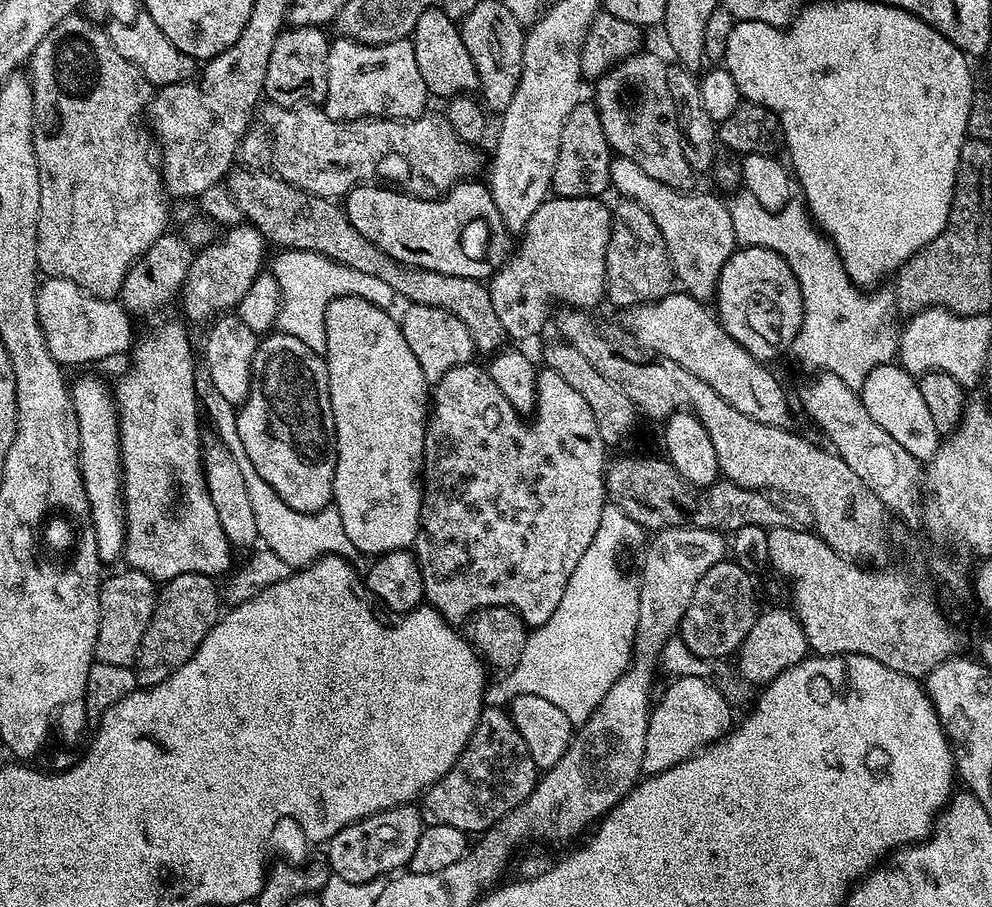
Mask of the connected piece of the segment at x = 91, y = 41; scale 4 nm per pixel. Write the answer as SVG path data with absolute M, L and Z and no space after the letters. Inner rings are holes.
M73 14L62 18L62 22L58 22L58 26L54 26L54 30L50 30L50 34L46 34L42 42L38 42L38 46L27 61L26 75L32 82L34 94L34 154L38 158L38 186L40 187L37 269L45 277L57 276L73 280L79 288L84 289L91 296L115 297L133 264L139 257L148 253L150 246L154 246L159 236L165 235L167 228L164 227L168 224L170 197L164 187L162 154L153 133L142 123L148 101L154 95L154 85L145 78L142 70L138 70L138 66L126 62L126 58L122 58L122 54L114 50L107 31L84 14Z

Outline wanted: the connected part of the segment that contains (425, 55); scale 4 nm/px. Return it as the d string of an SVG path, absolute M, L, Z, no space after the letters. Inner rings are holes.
M427 8L418 17L410 39L414 46L414 59L418 61L418 70L422 74L422 82L426 82L433 97L451 98L472 94L479 89L480 79L478 70L474 70L474 58L470 58L470 50L466 50L462 42L457 21L451 20L443 8Z

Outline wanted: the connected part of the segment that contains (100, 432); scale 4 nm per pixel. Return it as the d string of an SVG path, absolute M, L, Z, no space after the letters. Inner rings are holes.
M84 376L70 391L74 410L78 414L80 431L80 473L90 513L90 531L96 535L101 561L121 559L124 550L124 498L120 471L120 416L116 413L116 398L103 379Z

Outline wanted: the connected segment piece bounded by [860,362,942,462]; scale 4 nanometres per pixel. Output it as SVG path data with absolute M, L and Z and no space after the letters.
M897 363L875 367L867 375L866 382L860 389L861 400L866 406L870 418L877 422L886 433L900 446L905 447L910 455L921 462L930 462L940 448L942 439L936 431L930 410L923 401L919 383Z

